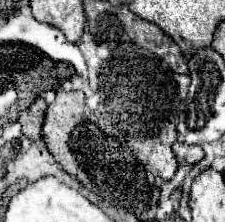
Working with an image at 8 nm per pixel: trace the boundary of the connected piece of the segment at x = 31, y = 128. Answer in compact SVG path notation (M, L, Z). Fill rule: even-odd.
M36 98L30 104L30 108L26 108L20 114L20 118L18 118L18 122L22 126L22 134L28 136L30 140L36 140L36 138L42 136L40 128L42 128L42 122L44 122L44 110L46 110L46 106L48 104L44 102L44 98Z

